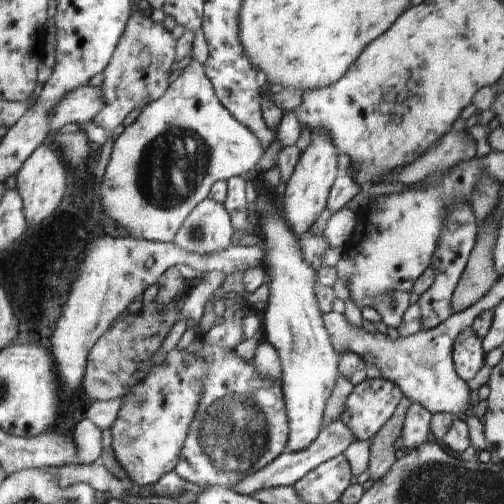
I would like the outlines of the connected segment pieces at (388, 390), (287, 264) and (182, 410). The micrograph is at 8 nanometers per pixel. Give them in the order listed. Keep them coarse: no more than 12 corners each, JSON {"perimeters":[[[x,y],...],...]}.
{"perimeters":[[[368,378],[350,394],[340,421],[370,440],[404,397],[398,384]],[[256,181],[290,452],[325,422],[340,362],[301,237]],[[176,349],[112,430],[135,486],[177,470],[208,364]]]}

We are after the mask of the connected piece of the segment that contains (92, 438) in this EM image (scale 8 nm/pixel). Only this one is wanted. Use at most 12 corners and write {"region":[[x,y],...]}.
{"region":[[89,417],[74,432],[82,465],[104,454],[103,429]]}

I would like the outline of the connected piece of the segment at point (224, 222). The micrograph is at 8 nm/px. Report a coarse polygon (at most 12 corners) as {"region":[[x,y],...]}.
{"region":[[208,198],[175,244],[214,254],[234,244],[232,214]]}

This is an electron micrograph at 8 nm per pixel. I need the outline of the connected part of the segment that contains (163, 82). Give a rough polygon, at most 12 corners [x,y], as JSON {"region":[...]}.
{"region":[[134,13],[94,123],[112,134],[173,85],[176,36]]}

